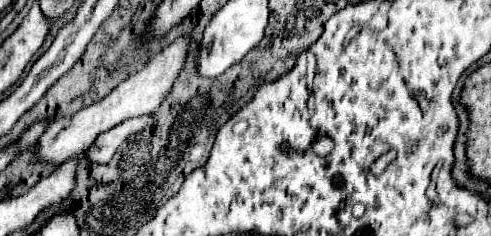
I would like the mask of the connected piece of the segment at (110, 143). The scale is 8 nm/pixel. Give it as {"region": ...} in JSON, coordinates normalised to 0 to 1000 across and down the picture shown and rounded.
{"region":[[[279,496],[279,504],[259,504],[246,530],[230,538],[226,555],[210,564],[198,581],[198,597],[177,631],[177,674],[189,691],[222,691],[230,648],[242,631],[242,614],[271,564],[283,564],[299,538],[308,538],[312,504],[308,496]]]}

